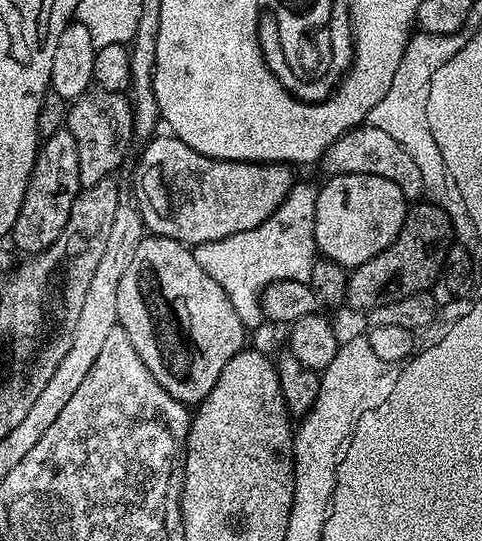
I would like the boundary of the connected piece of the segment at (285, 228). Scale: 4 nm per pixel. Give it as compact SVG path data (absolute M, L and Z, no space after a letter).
M295 182L285 201L274 210L272 217L268 217L268 221L256 225L256 229L204 244L204 266L208 277L212 277L224 293L228 293L228 301L232 301L232 309L236 309L236 313L250 317L253 311L257 312L262 291L276 281L310 282L316 258L314 222L317 196L315 184Z

